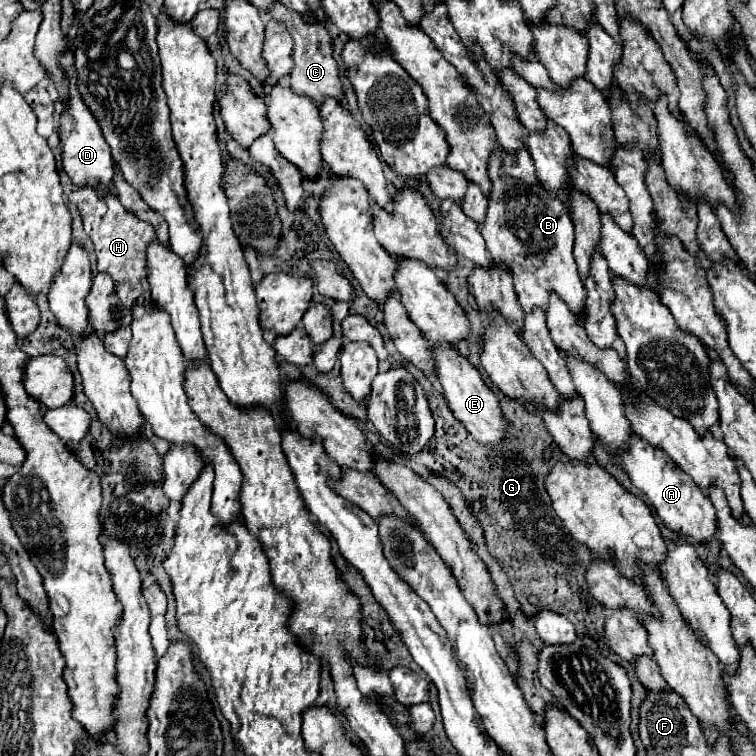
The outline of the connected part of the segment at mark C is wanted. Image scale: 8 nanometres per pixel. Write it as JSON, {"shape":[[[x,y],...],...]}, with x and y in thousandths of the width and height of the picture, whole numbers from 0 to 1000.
{"shape":[[[369,1],[364,4],[364,9],[356,15],[356,22],[361,25],[372,25],[377,28],[382,44],[388,46],[390,54],[390,65],[388,65],[388,78],[390,78],[390,89],[385,94],[385,118],[396,126],[409,128],[419,142],[425,142],[425,136],[433,128],[440,128],[451,136],[456,118],[451,112],[451,99],[448,99],[448,86],[440,75],[440,57],[438,49],[433,44],[433,38],[422,30],[422,28],[401,28],[398,20],[385,17],[377,7],[372,7]]]}

